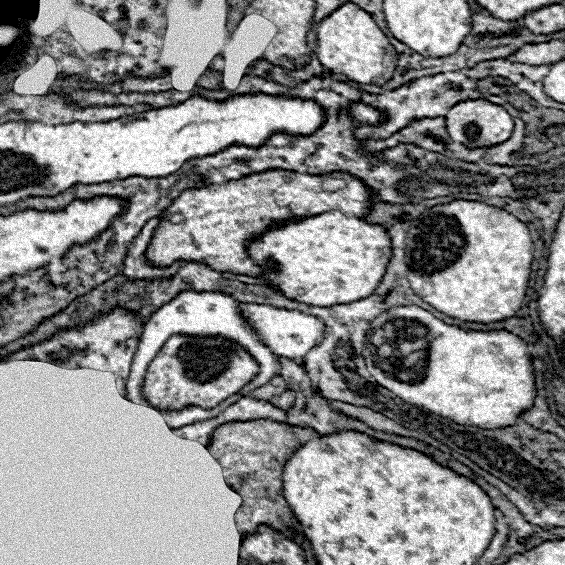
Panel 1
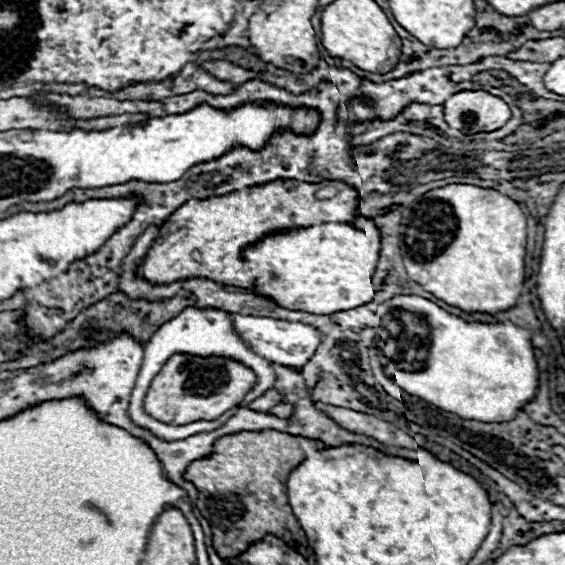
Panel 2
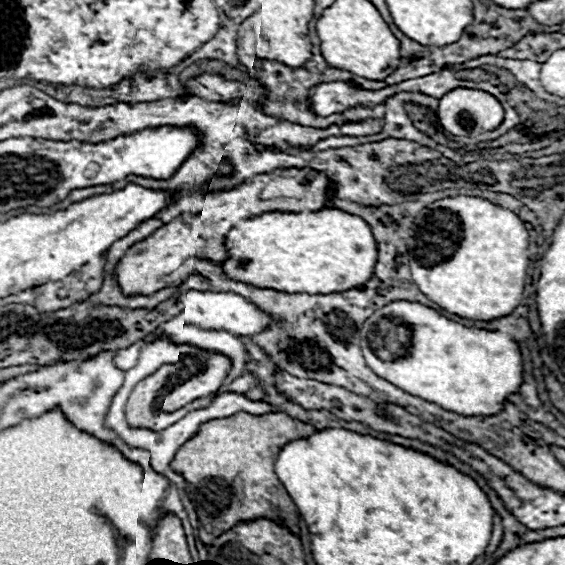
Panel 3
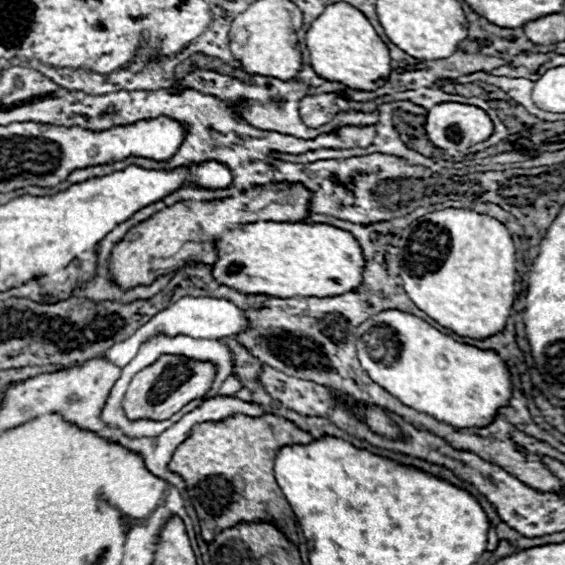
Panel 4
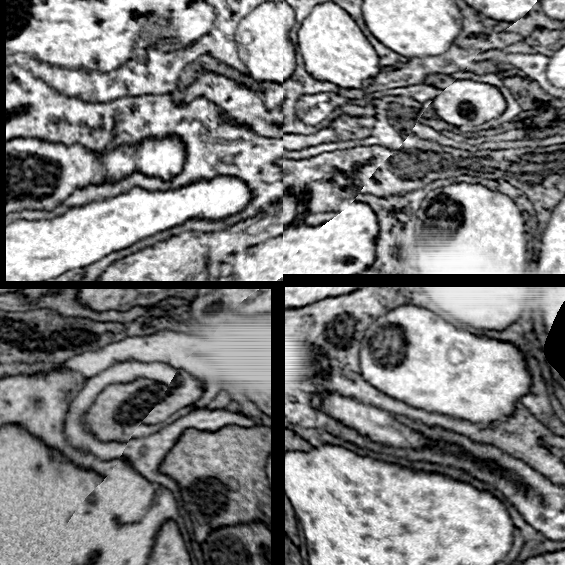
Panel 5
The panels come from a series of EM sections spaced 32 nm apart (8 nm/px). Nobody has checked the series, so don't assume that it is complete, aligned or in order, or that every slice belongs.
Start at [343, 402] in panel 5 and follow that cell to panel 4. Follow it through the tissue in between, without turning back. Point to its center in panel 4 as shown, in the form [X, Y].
[380, 422]

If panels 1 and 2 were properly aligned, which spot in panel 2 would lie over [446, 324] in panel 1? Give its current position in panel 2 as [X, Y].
[449, 313]

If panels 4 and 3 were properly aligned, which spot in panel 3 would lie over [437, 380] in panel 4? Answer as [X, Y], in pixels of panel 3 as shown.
[443, 368]

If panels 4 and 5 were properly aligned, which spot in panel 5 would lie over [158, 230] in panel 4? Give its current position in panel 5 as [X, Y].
[158, 258]

